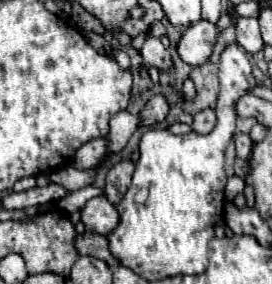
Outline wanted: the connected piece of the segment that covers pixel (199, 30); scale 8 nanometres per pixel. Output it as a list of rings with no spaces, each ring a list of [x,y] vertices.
[[[200,20],[190,28],[186,28],[186,32],[180,36],[176,44],[176,50],[186,64],[196,66],[204,64],[210,58],[216,40],[218,40],[218,28],[214,24],[206,24],[206,20]]]

